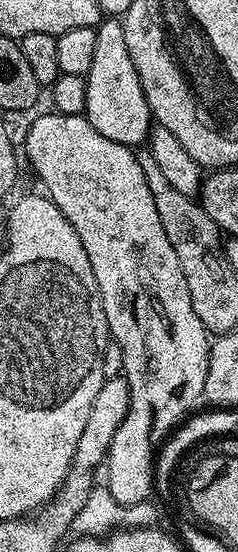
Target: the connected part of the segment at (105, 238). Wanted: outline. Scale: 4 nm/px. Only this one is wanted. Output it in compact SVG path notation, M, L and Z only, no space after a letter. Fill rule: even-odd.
M52 110L46 111L46 116L41 116L33 125L29 128L29 133L25 136L25 152L29 155L29 164L37 171L39 179L45 183L44 191L47 193L50 200L52 200L55 206L59 206L59 210L63 214L63 218L67 218L71 222L71 226L75 230L75 234L79 234L79 242L83 242L83 250L87 250L87 258L91 261L91 270L95 270L95 282L97 283L97 289L101 295L101 301L103 302L103 314L107 318L107 326L109 327L109 335L112 343L118 344L123 350L123 375L127 386L129 387L129 409L127 410L127 418L123 418L123 422L119 426L119 430L115 434L115 438L111 442L109 447L109 454L107 457L107 469L109 468L109 481L107 481L107 487L109 493L115 497L119 504L138 504L144 500L149 500L151 493L154 491L154 460L157 458L158 449L165 443L167 437L174 429L180 427L183 421L196 409L196 404L202 403L205 394L205 383L207 382L207 366L209 365L209 349L211 347L211 333L205 329L203 322L199 322L199 314L195 314L195 306L191 306L191 294L187 290L187 278L183 278L183 270L179 266L179 258L175 258L175 250L171 246L171 242L167 238L167 233L163 230L163 222L159 222L159 214L155 210L155 198L151 194L151 186L147 186L147 178L143 174L143 166L139 166L137 161L137 152L134 151L130 145L120 144L119 142L111 142L111 138L103 138L103 134L99 134L99 130L95 130L95 126L91 126L91 122L86 120L84 115L79 116L65 116L62 112L55 112Z

